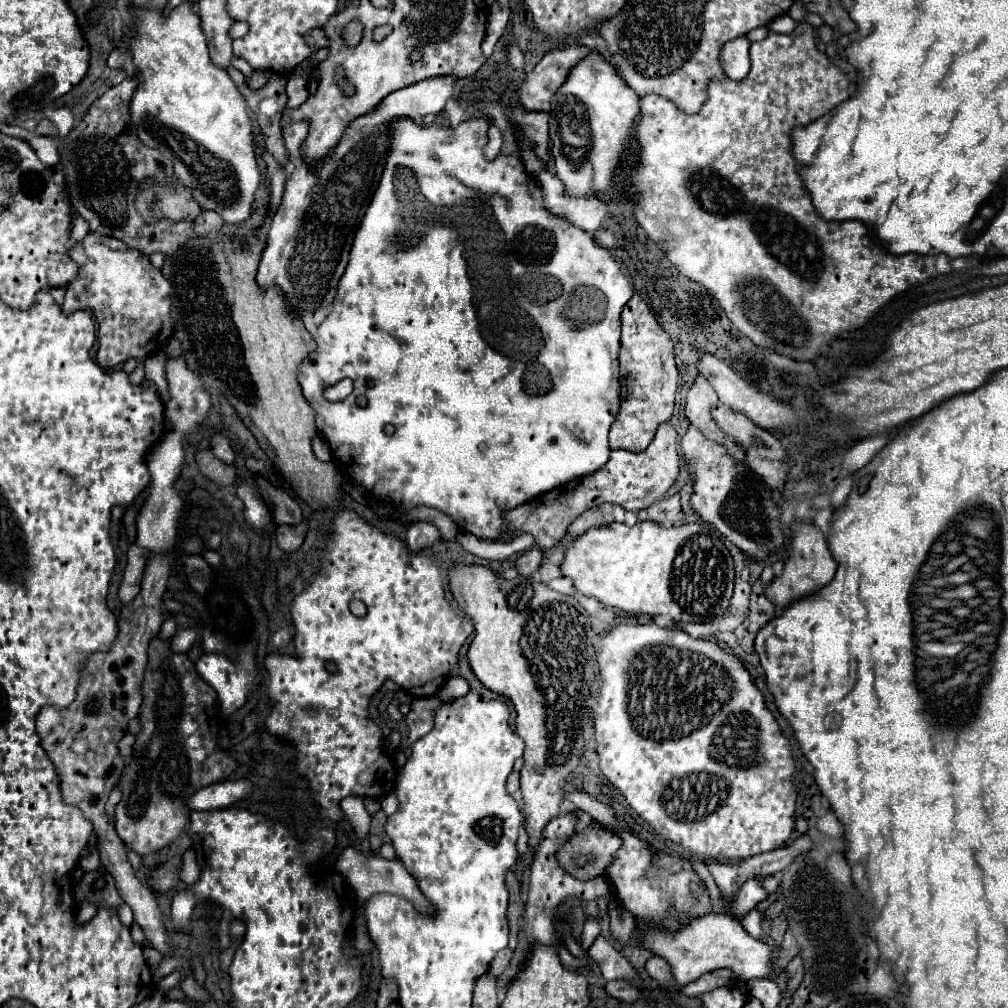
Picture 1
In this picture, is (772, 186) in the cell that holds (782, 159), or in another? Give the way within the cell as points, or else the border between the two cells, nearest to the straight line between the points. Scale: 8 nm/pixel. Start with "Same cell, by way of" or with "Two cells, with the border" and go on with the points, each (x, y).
Same cell, by way of (763, 172)

